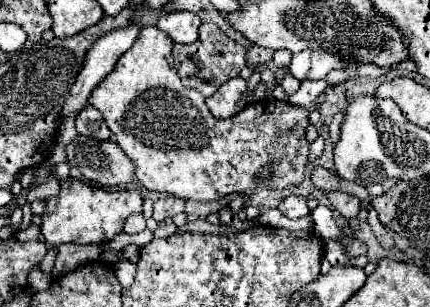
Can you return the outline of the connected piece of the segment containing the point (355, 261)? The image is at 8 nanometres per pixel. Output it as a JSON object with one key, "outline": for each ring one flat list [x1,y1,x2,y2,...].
{"outline":[[325,241,325,259,329,259,329,263,333,267,337,267,337,265,365,267,369,263,367,257,349,257,345,247,339,241]]}

